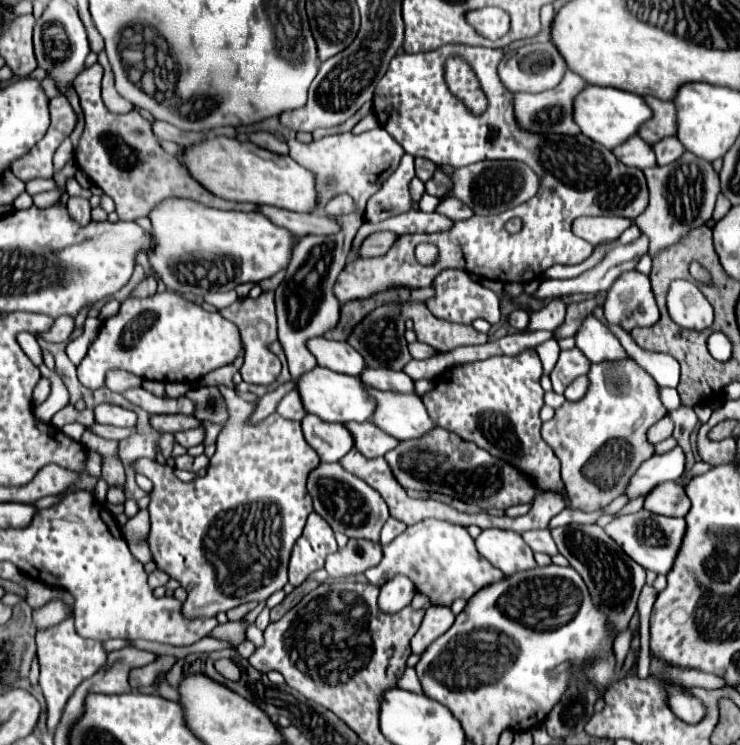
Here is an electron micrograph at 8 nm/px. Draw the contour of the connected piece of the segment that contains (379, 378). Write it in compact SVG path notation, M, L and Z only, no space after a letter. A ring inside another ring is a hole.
M365 369L365 375L359 377L365 385L381 391L401 391L401 393L415 393L413 379L403 371L393 369Z

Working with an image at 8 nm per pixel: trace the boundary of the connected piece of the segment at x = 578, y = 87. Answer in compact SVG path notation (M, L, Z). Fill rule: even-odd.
M573 71L565 73L565 79L553 89L553 91L543 91L543 93L517 93L515 95L515 115L517 123L523 127L537 131L537 133L565 133L565 135L577 135L581 129L573 121L573 101L575 97L587 87L589 83L579 77Z

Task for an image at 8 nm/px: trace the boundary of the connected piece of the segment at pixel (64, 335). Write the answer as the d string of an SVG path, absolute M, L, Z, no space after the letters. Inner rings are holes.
M63 315L59 319L55 319L51 331L43 333L41 337L45 341L51 341L51 343L63 343L63 341L69 341L71 335L75 331L75 317L69 317L69 315Z

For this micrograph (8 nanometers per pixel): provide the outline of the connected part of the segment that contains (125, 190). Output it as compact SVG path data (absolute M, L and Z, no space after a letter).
M95 63L87 67L73 85L85 117L85 129L75 149L75 161L77 167L91 179L91 183L101 187L103 193L115 201L121 221L149 217L149 213L169 197L191 199L215 209L243 211L243 203L221 199L207 191L197 179L193 179L189 169L161 147L157 135L151 129L151 121L147 121L139 111L129 111L125 115L111 113L101 99L101 77L103 67Z

